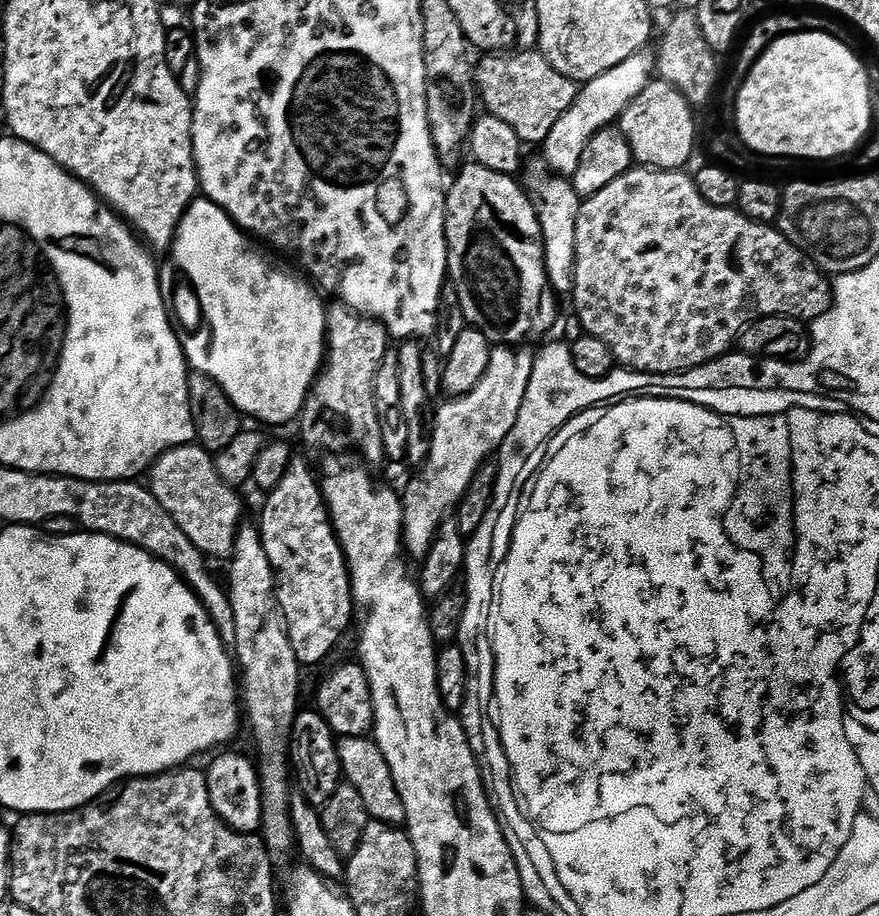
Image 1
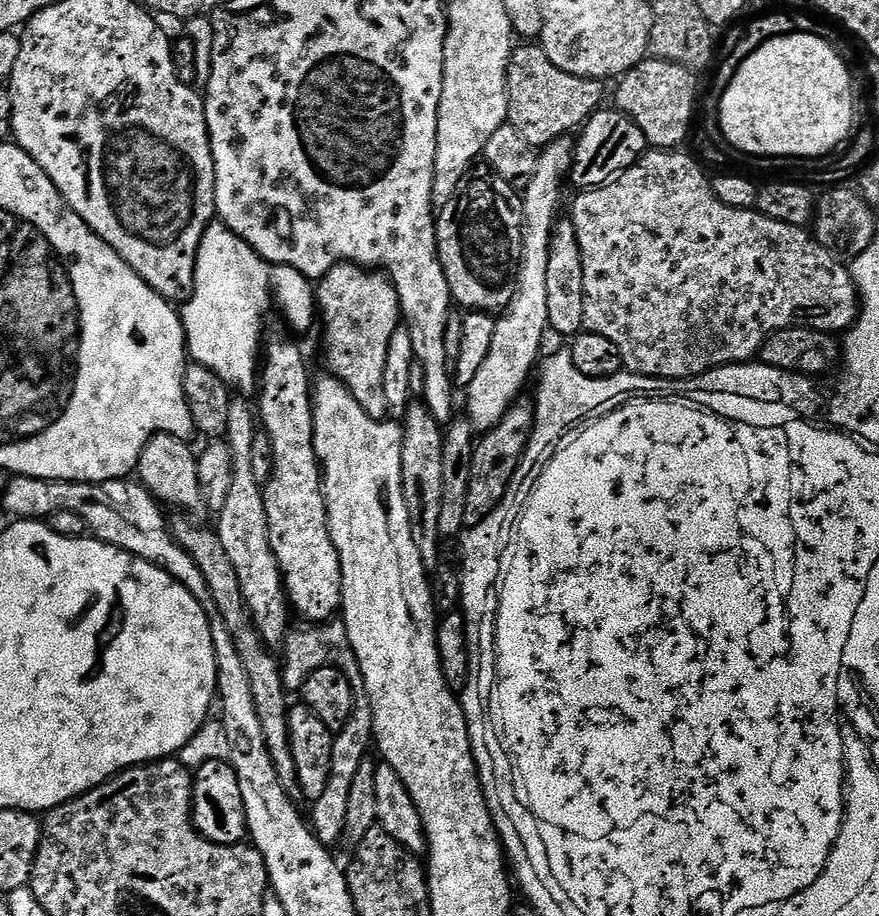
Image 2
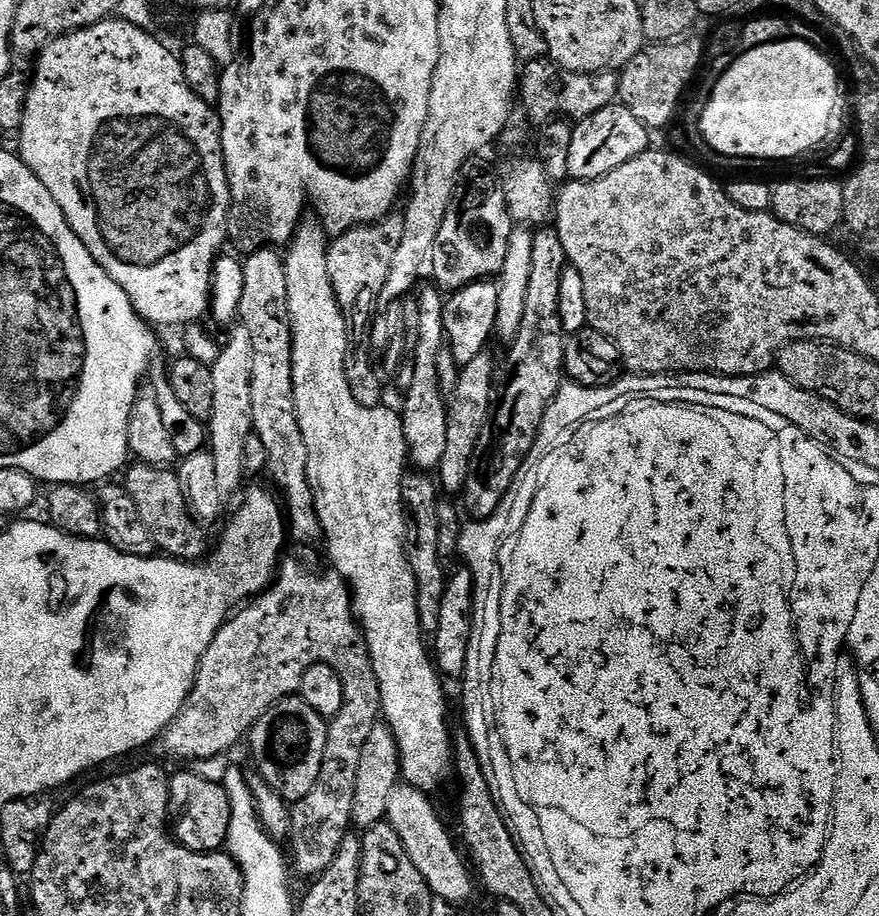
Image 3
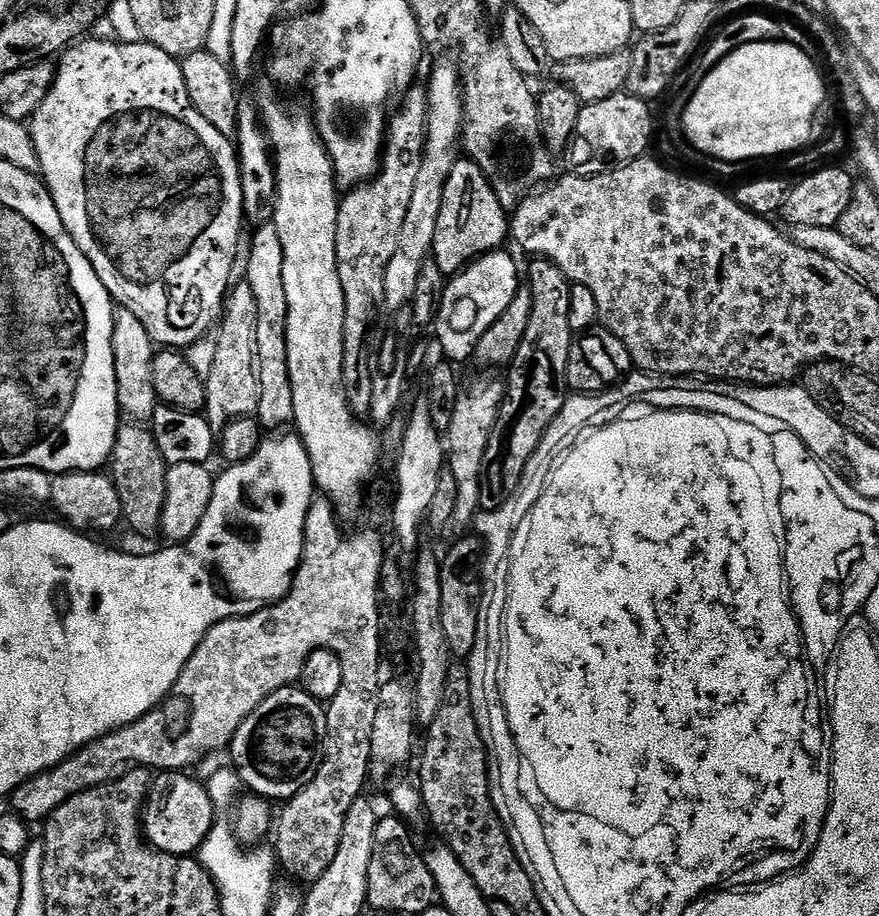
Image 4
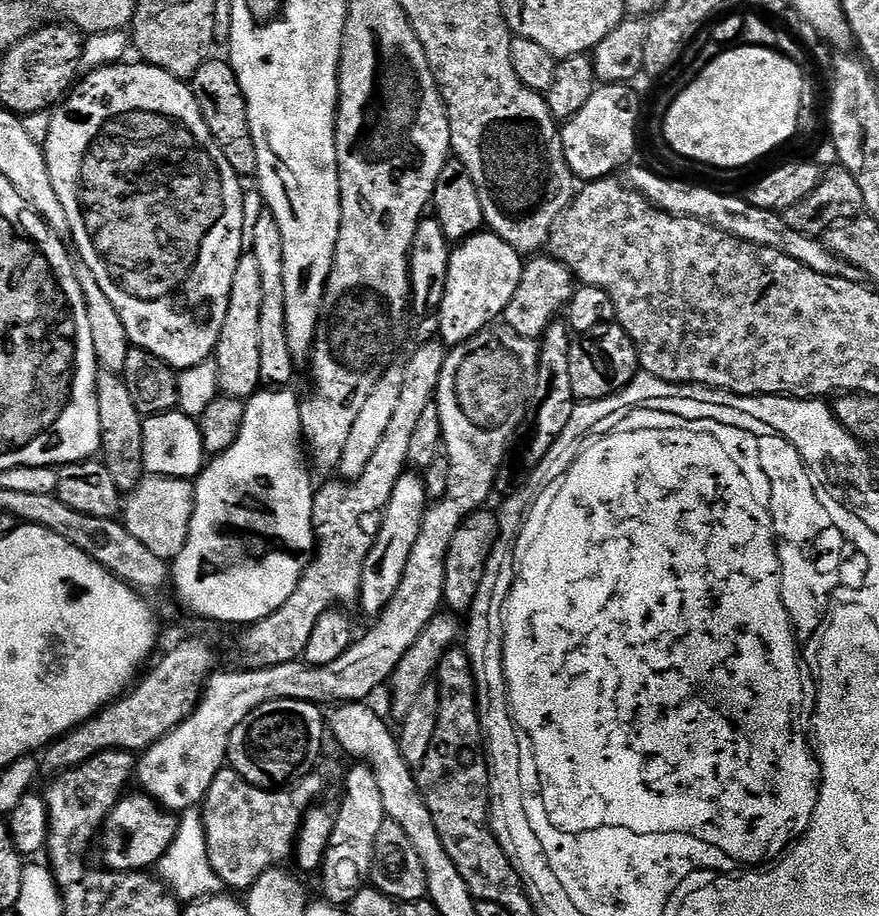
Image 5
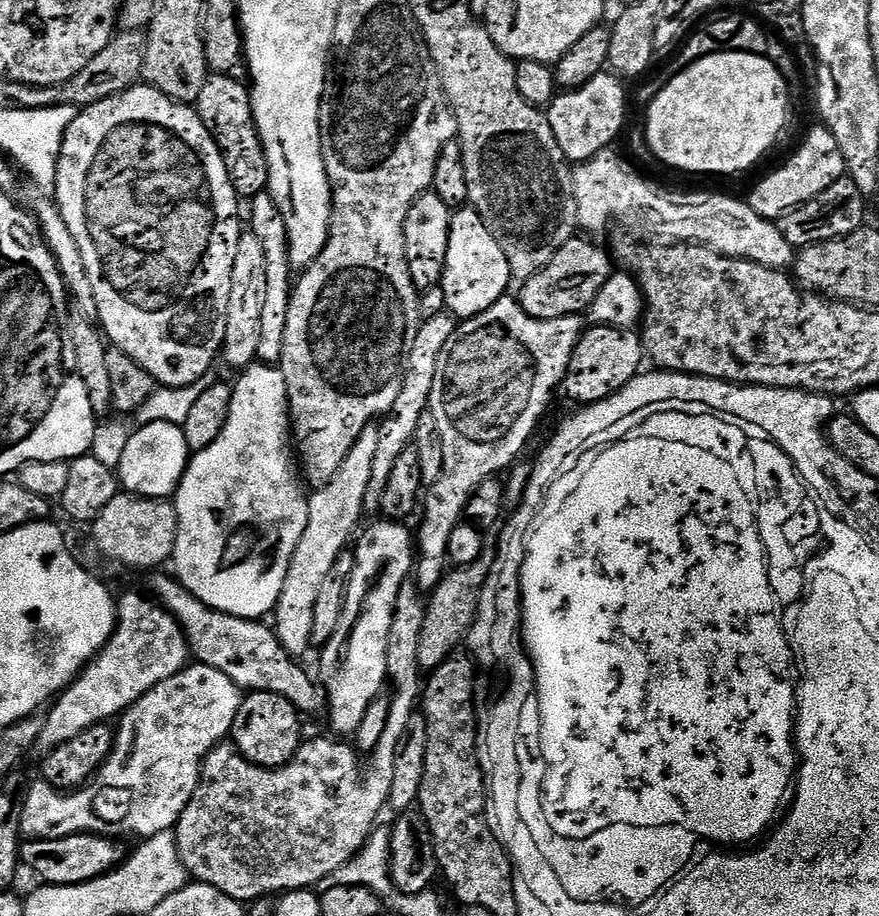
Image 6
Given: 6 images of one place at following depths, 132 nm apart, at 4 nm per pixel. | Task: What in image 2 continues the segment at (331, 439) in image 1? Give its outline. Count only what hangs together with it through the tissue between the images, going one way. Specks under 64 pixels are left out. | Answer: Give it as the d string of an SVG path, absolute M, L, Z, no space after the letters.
M339 264L320 277L314 291L318 320L324 323L324 360L328 363L327 371L348 387L366 414L377 418L387 417L382 374L386 368L386 350L390 347L390 338L394 338L394 330L402 324L400 300L391 280L380 270L369 270L359 264Z

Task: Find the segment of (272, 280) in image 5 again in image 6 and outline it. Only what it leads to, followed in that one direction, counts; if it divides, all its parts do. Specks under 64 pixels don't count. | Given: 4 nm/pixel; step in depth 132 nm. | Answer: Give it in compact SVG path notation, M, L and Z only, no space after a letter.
M266 190L251 197L250 204L250 230L258 238L258 242L262 242L262 254L266 254L266 303L262 306L262 335L258 338L256 359L259 363L276 366L282 358L282 338L286 338L286 314L290 310L294 287L294 269L288 260L288 231L274 198Z

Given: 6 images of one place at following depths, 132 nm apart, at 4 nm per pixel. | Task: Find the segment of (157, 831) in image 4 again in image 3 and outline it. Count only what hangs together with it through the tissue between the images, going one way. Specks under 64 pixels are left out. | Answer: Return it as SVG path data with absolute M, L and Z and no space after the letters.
M180 772L168 781L168 815L174 825L176 841L183 848L195 852L219 852L228 843L230 830L230 798L223 783L207 780L204 776L195 776L192 772Z

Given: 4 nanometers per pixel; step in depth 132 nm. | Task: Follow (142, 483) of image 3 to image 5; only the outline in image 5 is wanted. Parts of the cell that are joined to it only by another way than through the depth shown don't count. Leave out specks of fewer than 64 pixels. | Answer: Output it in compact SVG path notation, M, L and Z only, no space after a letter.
M101 371L96 378L98 398L98 422L100 423L100 452L102 462L110 470L121 493L130 494L139 486L144 470L144 422L138 406L134 406L134 394L126 386L123 375Z

